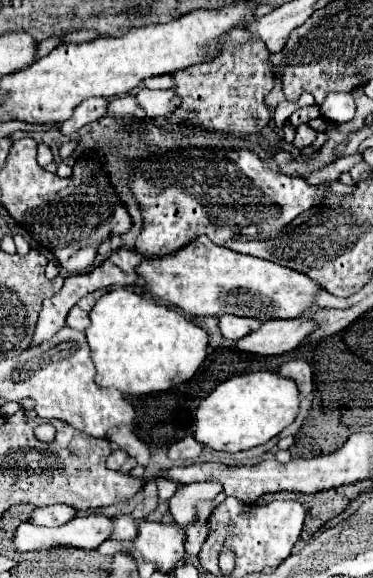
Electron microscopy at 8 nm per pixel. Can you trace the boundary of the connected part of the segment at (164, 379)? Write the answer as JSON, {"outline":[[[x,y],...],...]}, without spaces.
{"outline":[[[114,289],[100,297],[100,301],[90,311],[90,327],[86,329],[86,339],[92,351],[92,363],[96,367],[96,385],[114,387],[124,395],[150,395],[158,391],[168,391],[184,381],[188,381],[206,359],[208,333],[188,321],[174,309],[168,309],[152,299],[144,299],[128,289]]]}

